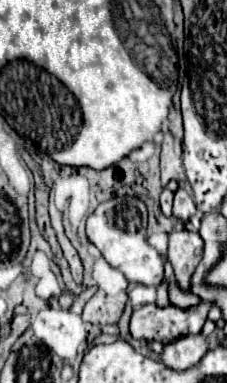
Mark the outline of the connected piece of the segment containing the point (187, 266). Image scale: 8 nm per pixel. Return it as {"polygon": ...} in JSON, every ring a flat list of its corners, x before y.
{"polygon":[[184,229,170,233,168,259,174,267,174,275,182,291,188,291,188,279,202,261,202,249,204,249,204,241,198,233]]}

